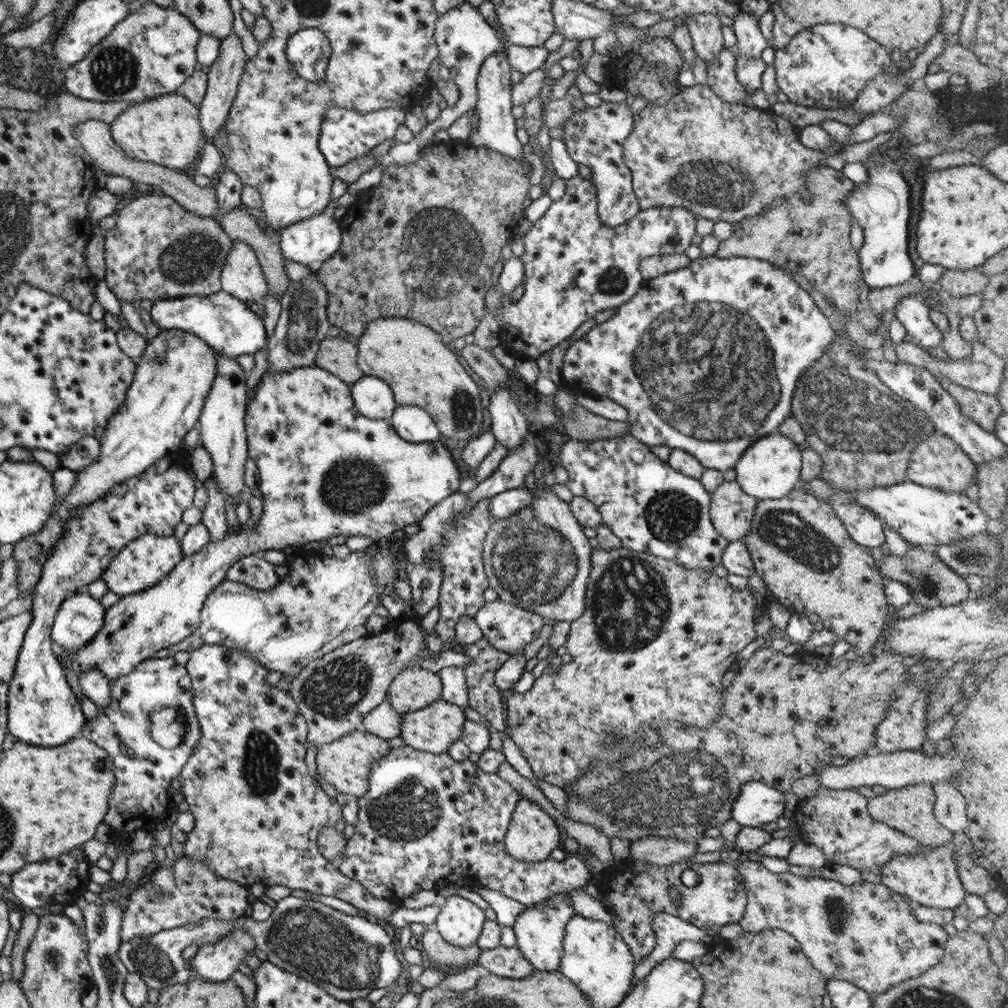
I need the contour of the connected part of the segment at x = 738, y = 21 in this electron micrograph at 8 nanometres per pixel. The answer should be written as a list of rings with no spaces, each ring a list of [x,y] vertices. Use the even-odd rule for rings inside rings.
[[[742,10],[737,12],[732,19],[731,27],[736,38],[733,48],[735,56],[755,59],[768,47],[767,40],[759,30],[758,20],[751,13]]]

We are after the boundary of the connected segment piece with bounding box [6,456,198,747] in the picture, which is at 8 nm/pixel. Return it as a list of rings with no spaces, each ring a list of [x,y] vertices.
[[[165,456],[148,466],[139,476],[129,477],[121,484],[111,484],[103,500],[95,500],[87,504],[65,524],[64,534],[49,552],[43,562],[39,582],[33,588],[31,596],[31,624],[25,630],[21,648],[19,649],[15,669],[7,689],[7,730],[19,741],[35,744],[37,747],[54,747],[66,743],[78,736],[86,718],[83,717],[79,702],[66,682],[64,670],[51,651],[51,623],[59,605],[69,595],[69,591],[84,591],[85,586],[97,580],[109,565],[109,561],[131,540],[143,534],[171,536],[175,525],[179,524],[183,511],[192,508],[193,493],[198,483],[191,479],[187,464],[171,460]]]

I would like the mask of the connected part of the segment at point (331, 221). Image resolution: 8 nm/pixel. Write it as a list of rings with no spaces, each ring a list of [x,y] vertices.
[[[331,206],[323,208],[317,216],[281,228],[278,235],[282,258],[311,269],[329,258],[340,245],[340,227]]]

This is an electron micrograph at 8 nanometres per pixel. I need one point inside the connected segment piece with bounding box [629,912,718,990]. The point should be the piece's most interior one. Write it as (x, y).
(668, 930)

